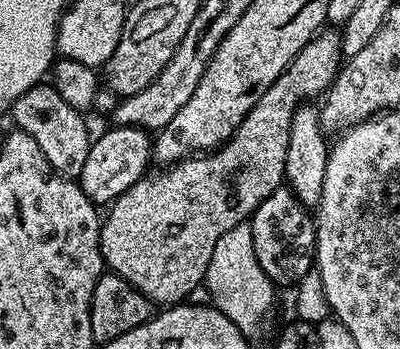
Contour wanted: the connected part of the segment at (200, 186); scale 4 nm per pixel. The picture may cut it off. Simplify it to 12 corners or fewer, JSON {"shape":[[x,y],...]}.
{"shape":[[318,32],[224,145],[112,202],[101,257],[161,307],[282,188],[292,117],[343,64]]}

